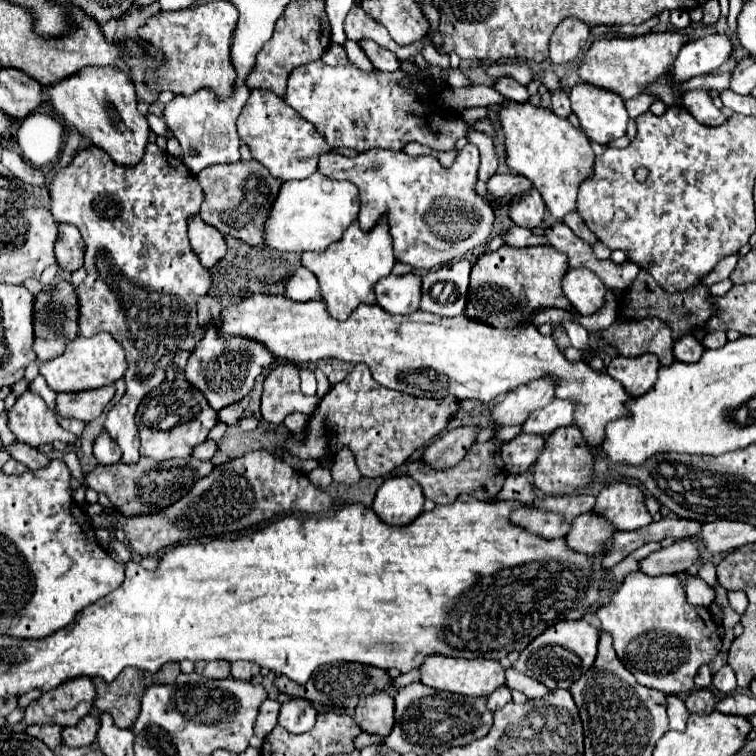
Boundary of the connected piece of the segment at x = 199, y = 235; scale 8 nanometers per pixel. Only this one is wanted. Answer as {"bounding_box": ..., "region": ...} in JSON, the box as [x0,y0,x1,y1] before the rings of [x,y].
{"bounding_box":[189,216,227,268],"region":[[[193,216],[189,220],[189,240],[193,252],[205,268],[215,266],[227,252],[223,234],[219,230],[213,230],[213,226],[205,224],[199,216]]]}

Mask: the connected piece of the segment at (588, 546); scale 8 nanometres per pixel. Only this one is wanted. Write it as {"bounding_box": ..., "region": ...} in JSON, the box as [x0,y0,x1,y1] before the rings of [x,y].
{"bounding_box":[565,512,615,558],"region":[[[587,512],[573,520],[573,528],[565,540],[571,550],[577,550],[587,558],[595,558],[595,552],[599,552],[605,546],[613,532],[615,528],[607,520],[599,516],[595,518],[593,512]]]}

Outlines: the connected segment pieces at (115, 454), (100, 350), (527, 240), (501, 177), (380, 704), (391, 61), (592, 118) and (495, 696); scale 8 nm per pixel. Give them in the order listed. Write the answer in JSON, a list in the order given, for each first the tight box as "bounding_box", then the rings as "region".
[{"bounding_box":[93,428,121,464],"region":[[[103,428],[101,434],[93,442],[93,456],[99,464],[117,464],[121,460],[121,450],[113,438],[109,438],[109,432]]]},{"bounding_box":[39,332,127,392],"region":[[[107,332],[95,334],[91,338],[77,336],[71,340],[61,356],[49,362],[39,364],[39,374],[47,380],[49,388],[55,392],[81,392],[81,390],[93,390],[107,384],[117,382],[123,378],[127,370],[127,360],[123,348],[115,342],[115,338]]]},{"bounding_box":[503,226,549,248],"region":[[[513,226],[511,230],[507,230],[507,232],[503,232],[503,234],[505,234],[505,242],[507,242],[509,246],[515,246],[515,248],[537,246],[537,244],[549,244],[543,234],[541,234],[541,236],[535,236],[531,230],[521,228],[521,226]]]},{"bounding_box":[487,174,533,198],"region":[[[495,174],[495,176],[491,176],[487,186],[489,186],[489,192],[493,196],[505,198],[507,194],[509,196],[525,194],[527,190],[533,188],[533,182],[529,182],[529,178],[525,178],[521,174],[517,174],[517,176],[513,176],[513,174]]]},{"bounding_box":[355,692,395,736],"region":[[[377,692],[373,696],[361,698],[355,708],[355,722],[363,732],[387,736],[393,730],[395,702],[387,692]]]},{"bounding_box":[359,40,401,72],"region":[[[361,40],[359,46],[363,48],[363,52],[367,54],[367,58],[373,62],[373,66],[377,70],[393,72],[393,70],[399,70],[401,68],[401,62],[397,60],[397,56],[393,52],[377,46],[377,42],[373,42],[373,40]]]},{"bounding_box":[569,84,627,144],"region":[[[575,84],[569,92],[571,108],[581,122],[581,130],[595,142],[607,144],[625,136],[627,110],[619,94],[593,84]]]},{"bounding_box":[487,686,511,712],"region":[[[501,686],[501,688],[497,688],[493,694],[489,694],[487,706],[489,706],[491,712],[495,712],[497,708],[503,708],[509,700],[511,700],[511,690],[509,690],[507,686]]]}]

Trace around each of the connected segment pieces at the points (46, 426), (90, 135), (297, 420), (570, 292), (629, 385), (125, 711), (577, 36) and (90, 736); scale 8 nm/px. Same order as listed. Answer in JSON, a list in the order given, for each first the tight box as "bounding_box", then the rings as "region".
[{"bounding_box":[7,392,77,448],"region":[[[25,392],[15,400],[13,408],[9,410],[7,426],[19,442],[25,442],[35,448],[55,440],[67,444],[77,442],[77,436],[73,432],[63,430],[57,422],[57,414],[45,404],[39,394],[33,392]]]},{"bounding_box":[47,66,151,166],"region":[[[89,66],[85,70],[79,70],[73,76],[65,78],[63,82],[49,86],[47,92],[49,92],[53,108],[59,114],[63,114],[63,118],[81,136],[85,136],[87,140],[91,140],[93,144],[97,144],[97,148],[105,150],[113,158],[113,162],[123,164],[123,166],[135,166],[141,160],[141,154],[145,154],[145,146],[149,144],[151,130],[149,130],[149,124],[147,124],[147,118],[137,110],[135,86],[133,86],[131,78],[123,70],[113,68],[113,66],[105,66],[105,68],[93,68],[93,66]]]},{"bounding_box":[283,414,305,432],"region":[[[289,414],[287,418],[285,418],[285,422],[283,422],[285,426],[287,426],[287,430],[289,432],[299,432],[299,430],[303,430],[305,428],[305,416],[303,414]]]},{"bounding_box":[561,268,607,314],"region":[[[569,268],[561,286],[579,314],[595,314],[605,304],[607,286],[589,268]]]},{"bounding_box":[607,354,659,398],"region":[[[641,354],[637,358],[617,356],[609,362],[607,374],[623,384],[625,392],[633,398],[643,396],[657,380],[659,360],[653,354]]]},{"bounding_box":[93,668,155,728],"region":[[[125,668],[111,684],[105,684],[103,678],[93,678],[93,684],[97,688],[93,708],[109,714],[115,726],[131,728],[131,724],[137,720],[141,698],[147,686],[155,684],[153,678],[153,674],[145,674],[137,668]]]},{"bounding_box":[549,18,591,64],"region":[[[575,18],[563,20],[551,36],[551,44],[549,44],[551,62],[567,64],[575,60],[585,48],[589,34],[591,34],[591,26],[587,26],[585,22]]]},{"bounding_box":[63,714,99,748],"region":[[[89,714],[77,726],[63,728],[63,744],[71,746],[71,748],[89,746],[89,744],[93,744],[97,730],[99,730],[99,718]]]}]

